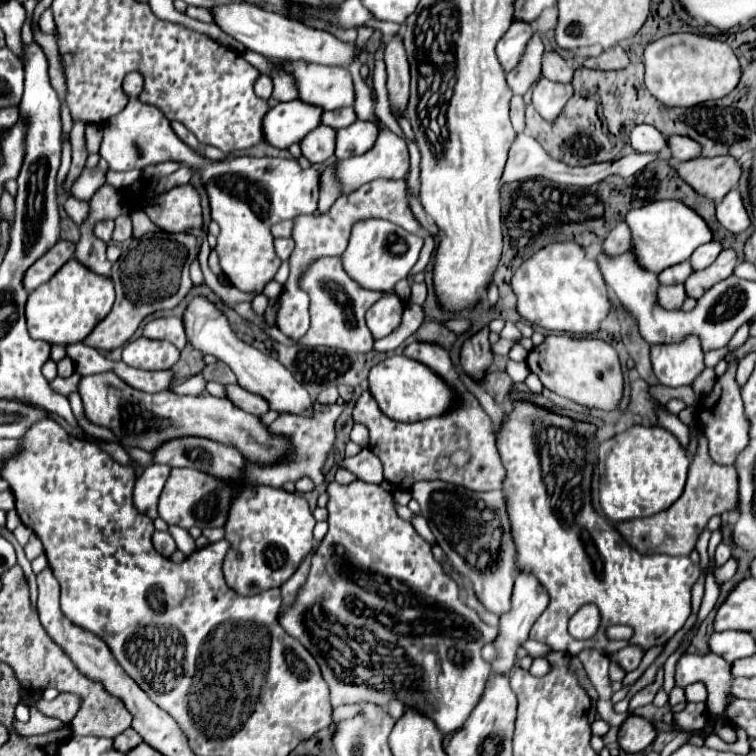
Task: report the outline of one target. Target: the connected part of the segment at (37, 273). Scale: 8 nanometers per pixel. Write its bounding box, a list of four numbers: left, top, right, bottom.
[22,241,76,291]

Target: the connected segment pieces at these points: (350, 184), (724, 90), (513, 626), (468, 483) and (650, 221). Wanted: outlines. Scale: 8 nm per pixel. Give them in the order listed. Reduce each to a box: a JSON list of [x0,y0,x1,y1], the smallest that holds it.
[[334,125,410,195],[644,33,740,107],[492,571,548,673],[354,343,504,491],[626,201,712,273]]

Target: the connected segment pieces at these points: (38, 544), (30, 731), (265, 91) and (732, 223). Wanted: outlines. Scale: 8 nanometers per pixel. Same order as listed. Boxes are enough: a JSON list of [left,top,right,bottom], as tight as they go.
[[24,533,44,561],[13,703,64,736],[254,75,272,99],[716,189,748,233]]

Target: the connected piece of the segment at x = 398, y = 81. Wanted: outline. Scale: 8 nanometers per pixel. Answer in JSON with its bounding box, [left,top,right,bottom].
[386,35,410,111]

